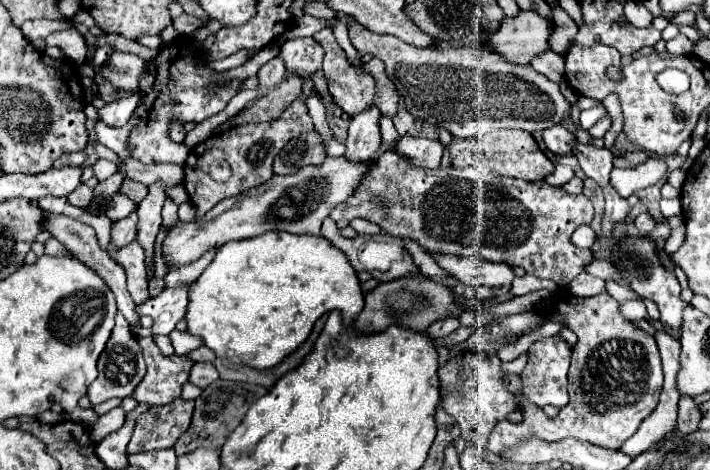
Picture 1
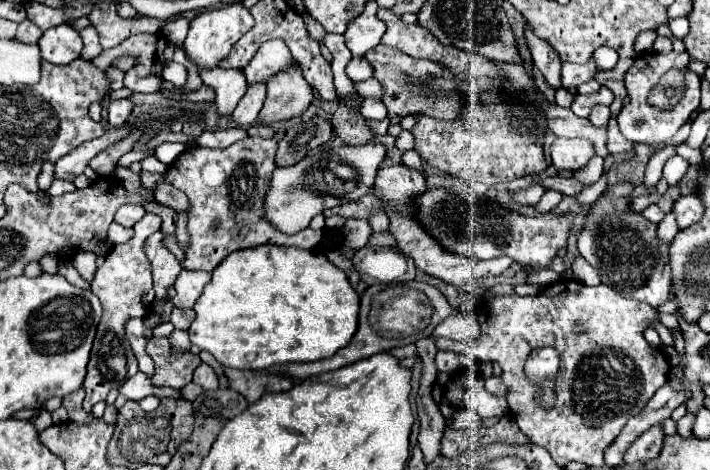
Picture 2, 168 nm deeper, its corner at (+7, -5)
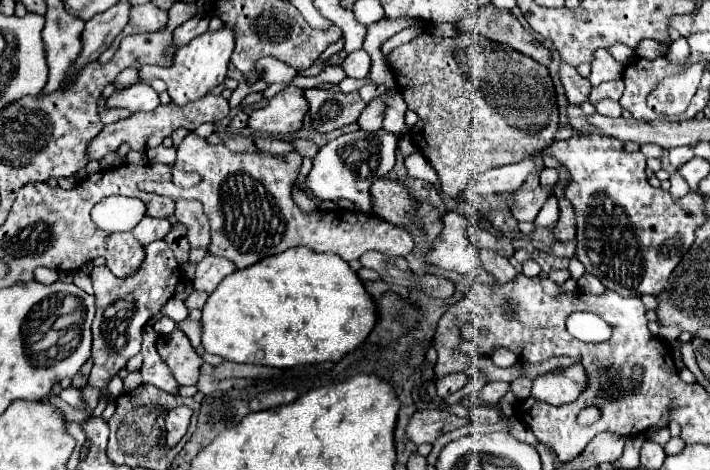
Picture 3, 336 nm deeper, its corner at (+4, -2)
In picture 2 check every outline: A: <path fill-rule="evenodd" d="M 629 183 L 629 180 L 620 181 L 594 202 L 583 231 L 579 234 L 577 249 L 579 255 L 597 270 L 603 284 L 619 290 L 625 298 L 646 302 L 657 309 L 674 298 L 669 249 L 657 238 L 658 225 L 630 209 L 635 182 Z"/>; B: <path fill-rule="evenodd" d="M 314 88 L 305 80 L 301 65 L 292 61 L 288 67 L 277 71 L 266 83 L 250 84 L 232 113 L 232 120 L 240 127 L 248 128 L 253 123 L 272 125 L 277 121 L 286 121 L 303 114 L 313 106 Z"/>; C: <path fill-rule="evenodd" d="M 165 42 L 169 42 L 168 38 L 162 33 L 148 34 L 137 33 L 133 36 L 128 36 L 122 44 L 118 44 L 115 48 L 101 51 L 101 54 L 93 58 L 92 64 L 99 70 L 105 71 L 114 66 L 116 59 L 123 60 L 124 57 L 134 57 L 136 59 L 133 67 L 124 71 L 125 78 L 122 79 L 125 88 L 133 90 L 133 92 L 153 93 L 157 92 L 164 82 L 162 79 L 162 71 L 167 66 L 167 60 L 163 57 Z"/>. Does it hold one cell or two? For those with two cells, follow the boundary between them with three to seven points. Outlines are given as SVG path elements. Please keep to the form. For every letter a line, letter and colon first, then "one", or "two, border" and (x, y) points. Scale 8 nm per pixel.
A: one
B: two, border (266, 83), (265, 97), (258, 113), (258, 121)
C: one

